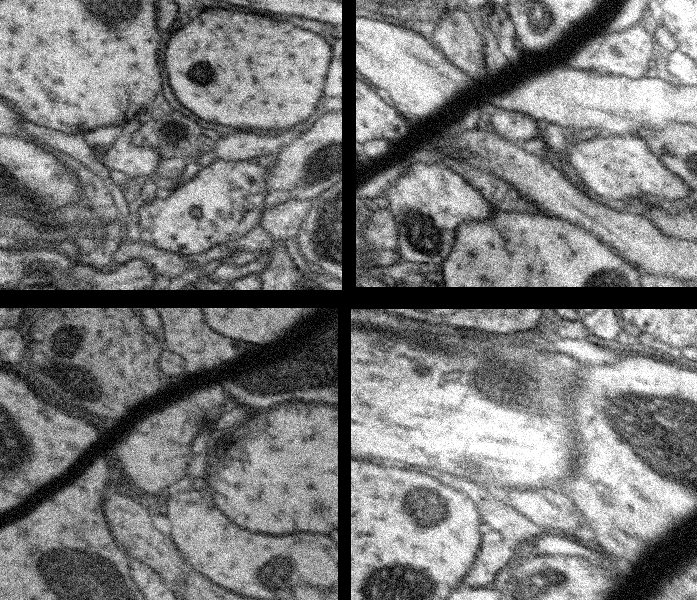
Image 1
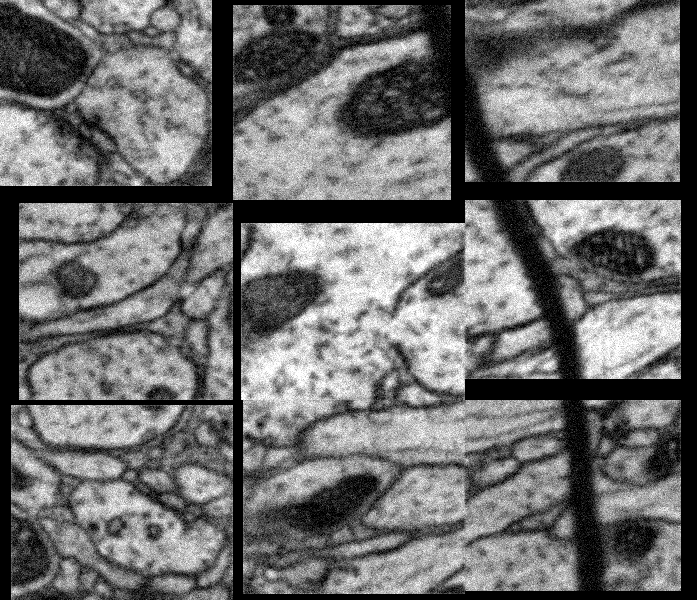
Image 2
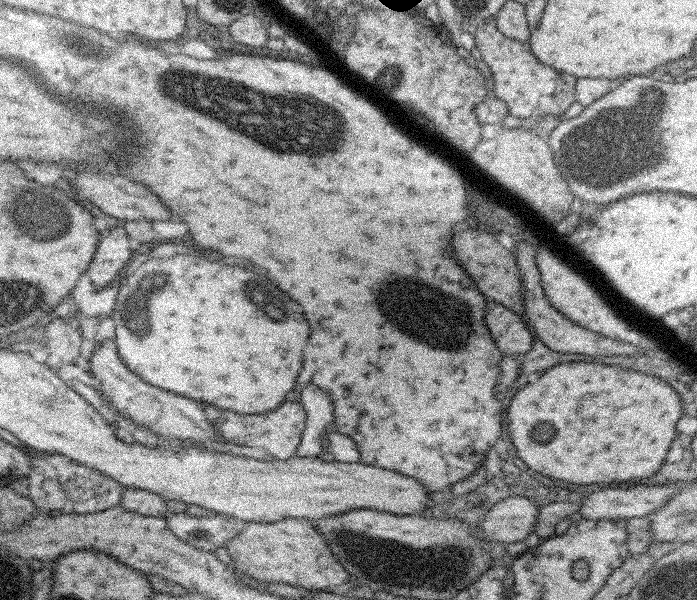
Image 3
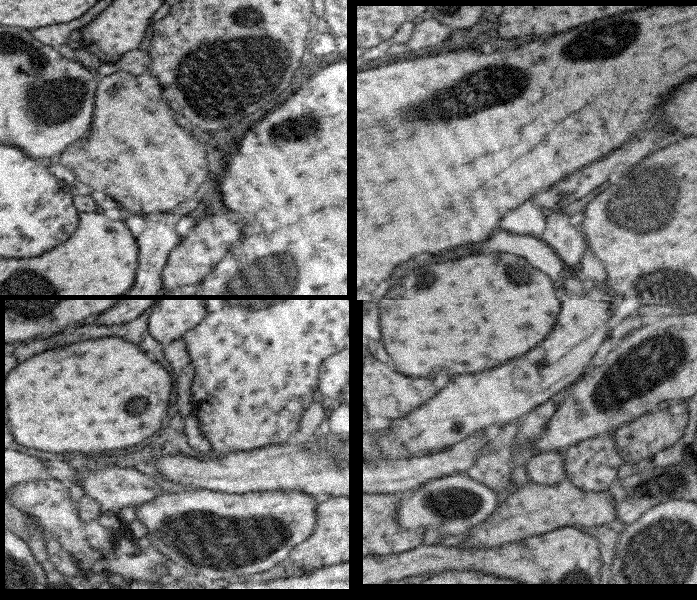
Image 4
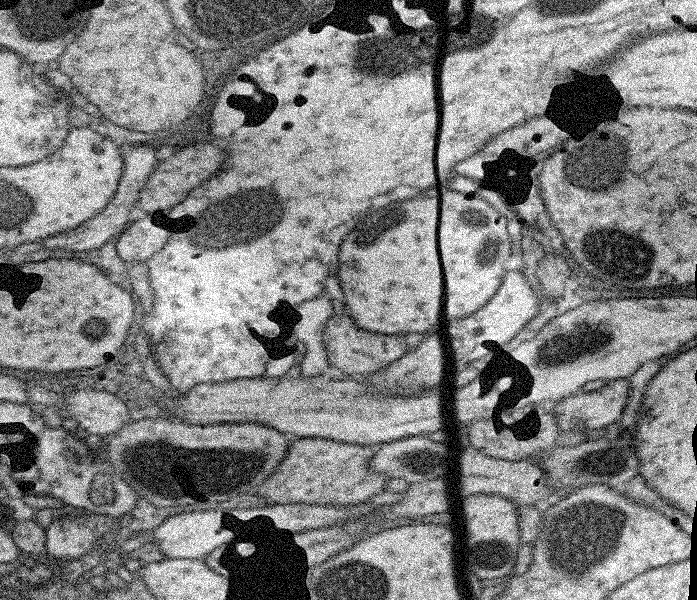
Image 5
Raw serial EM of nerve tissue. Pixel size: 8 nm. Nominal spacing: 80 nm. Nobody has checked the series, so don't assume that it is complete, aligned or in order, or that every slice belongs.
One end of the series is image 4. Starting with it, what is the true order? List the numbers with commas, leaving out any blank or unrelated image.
4, 5, 3, 2, 1

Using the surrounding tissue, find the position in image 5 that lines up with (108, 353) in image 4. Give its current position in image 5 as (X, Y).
(75, 272)

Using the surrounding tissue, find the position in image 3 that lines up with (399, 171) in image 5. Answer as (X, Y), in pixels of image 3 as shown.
(254, 241)

